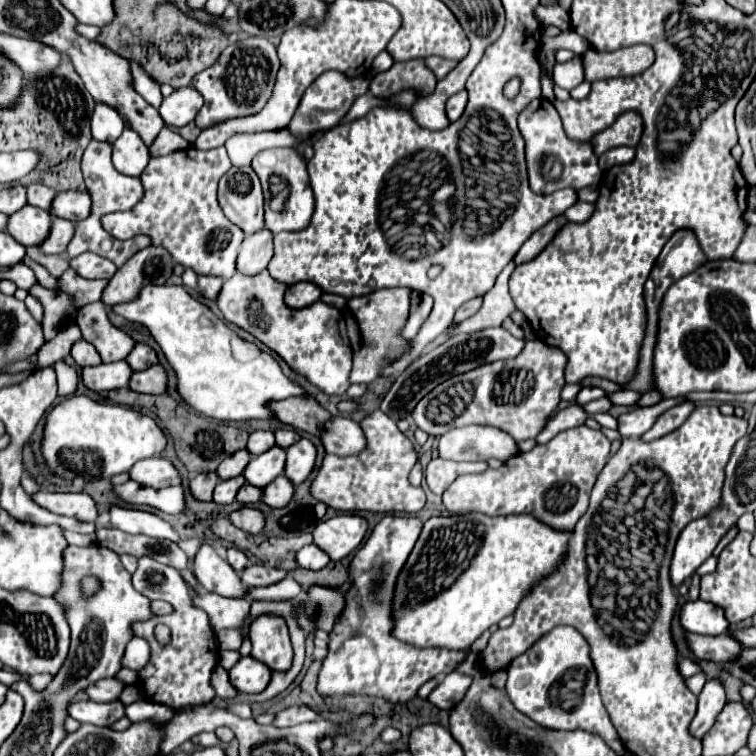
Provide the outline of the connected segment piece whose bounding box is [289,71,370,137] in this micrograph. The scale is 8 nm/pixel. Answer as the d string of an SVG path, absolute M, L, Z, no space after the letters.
M325 71L323 75L319 75L311 85L309 89L305 91L291 123L289 123L289 131L293 135L299 135L299 137L305 137L305 135L311 135L315 131L327 131L331 127L337 125L337 121L341 117L345 117L345 113L349 111L349 107L353 105L353 101L359 97L359 95L365 95L369 91L370 78L368 76L347 77L345 73L341 71Z

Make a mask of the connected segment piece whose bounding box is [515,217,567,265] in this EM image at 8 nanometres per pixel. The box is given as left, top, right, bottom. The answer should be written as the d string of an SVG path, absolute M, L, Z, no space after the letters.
M555 217L555 219L551 219L545 227L537 229L537 231L523 243L523 247L519 249L519 253L515 255L515 263L519 265L519 263L525 263L525 261L533 259L535 255L539 255L539 253L543 251L543 247L551 241L551 237L557 233L557 229L559 229L561 225L565 225L565 223L567 223L565 217Z

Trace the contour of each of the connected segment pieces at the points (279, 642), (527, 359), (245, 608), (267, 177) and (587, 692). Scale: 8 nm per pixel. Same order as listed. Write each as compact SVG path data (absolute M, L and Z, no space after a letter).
M261 615L251 621L249 639L253 643L251 655L273 671L285 671L291 665L293 649L289 643L289 629L285 619L277 615Z
M527 341L525 351L511 363L487 363L473 371L455 375L445 383L439 383L429 395L425 395L425 399L417 403L411 417L419 429L433 437L441 437L453 427L475 423L499 427L515 441L535 439L561 403L561 389L565 387L565 365L567 359L561 349L549 347L541 341Z
M195 595L193 597L195 607L203 607L211 619L211 627L215 631L219 629L239 629L245 625L245 619L251 609L249 599L223 599L221 595Z
M293 147L267 149L253 157L253 171L259 175L265 195L265 227L273 233L279 231L299 231L309 225L313 215L313 193L307 175L307 161Z
M557 625L549 635L537 639L529 651L507 667L509 679L505 691L513 705L547 729L583 729L601 735L617 755L623 755L623 743L609 721L597 691L597 673L589 659L589 643L575 627Z

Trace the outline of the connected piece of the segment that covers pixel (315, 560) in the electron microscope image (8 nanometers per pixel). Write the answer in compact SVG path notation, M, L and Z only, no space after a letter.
M305 545L299 553L297 553L297 563L299 567L305 569L323 569L329 563L329 555L325 555L325 551L321 551L317 545Z

